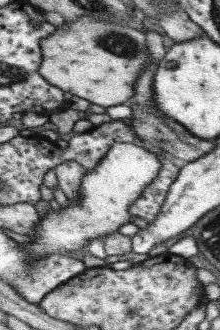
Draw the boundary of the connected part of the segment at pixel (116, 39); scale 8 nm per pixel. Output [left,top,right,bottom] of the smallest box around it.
[37,17,149,109]

